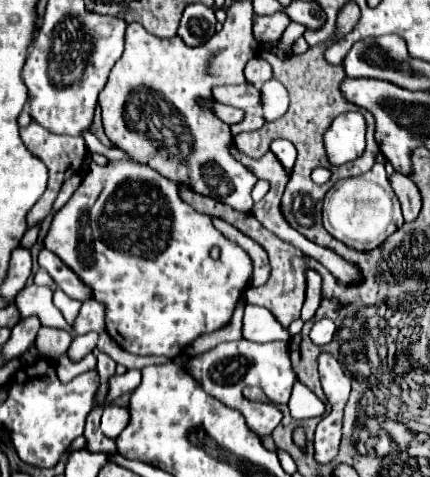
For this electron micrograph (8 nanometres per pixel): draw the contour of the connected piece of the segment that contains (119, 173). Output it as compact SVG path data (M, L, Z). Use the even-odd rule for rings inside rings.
M130 159L110 161L104 167L90 163L88 175L72 199L54 215L44 245L92 287L94 299L106 305L108 335L134 355L166 355L176 359L200 335L228 325L254 271L250 255L226 239L208 215L184 203L172 181ZM214 245L220 247L218 261L210 257Z

